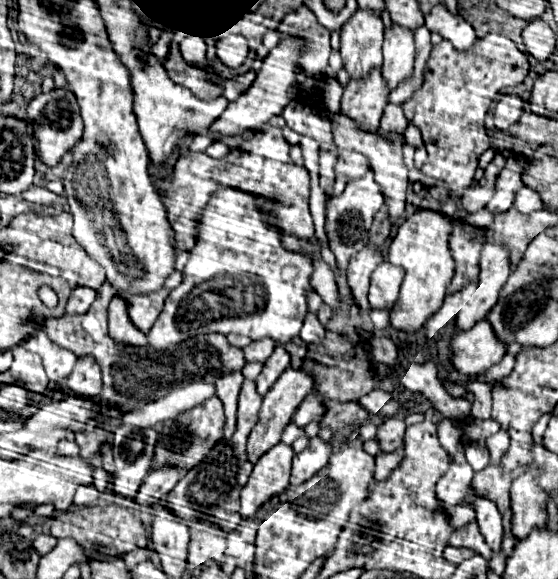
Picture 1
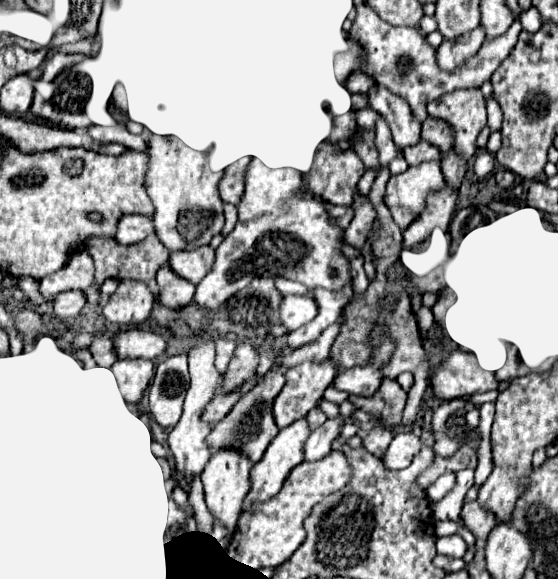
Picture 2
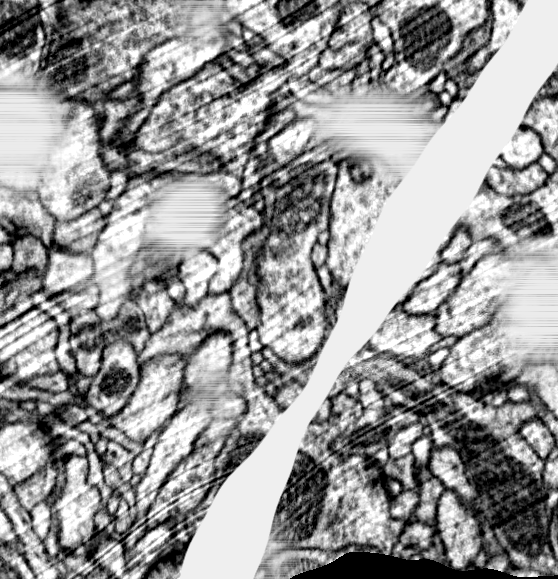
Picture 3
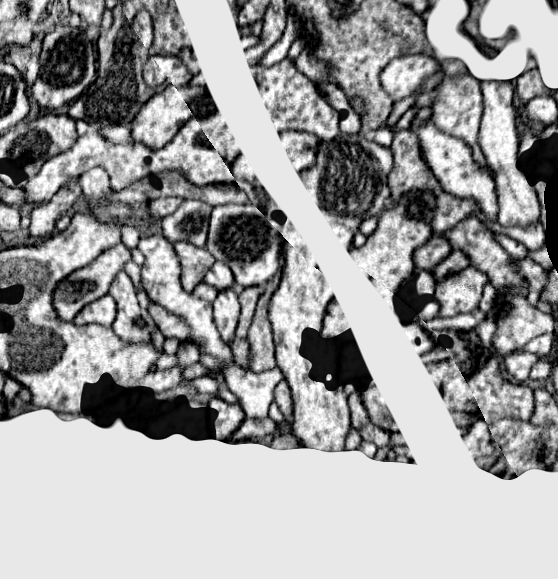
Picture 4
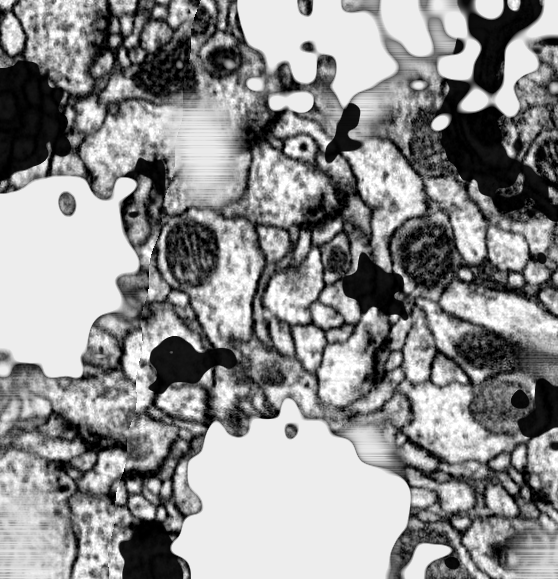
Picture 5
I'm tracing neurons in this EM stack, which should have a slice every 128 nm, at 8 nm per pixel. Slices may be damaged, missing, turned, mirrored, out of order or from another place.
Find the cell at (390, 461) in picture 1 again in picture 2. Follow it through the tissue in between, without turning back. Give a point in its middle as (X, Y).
(405, 446)

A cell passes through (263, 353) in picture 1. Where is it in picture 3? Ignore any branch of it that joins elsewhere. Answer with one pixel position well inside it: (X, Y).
(198, 266)

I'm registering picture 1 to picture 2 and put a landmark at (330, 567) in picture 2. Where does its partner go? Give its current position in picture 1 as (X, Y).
(353, 570)

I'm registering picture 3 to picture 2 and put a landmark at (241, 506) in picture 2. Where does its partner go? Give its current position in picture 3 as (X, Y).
(158, 459)

